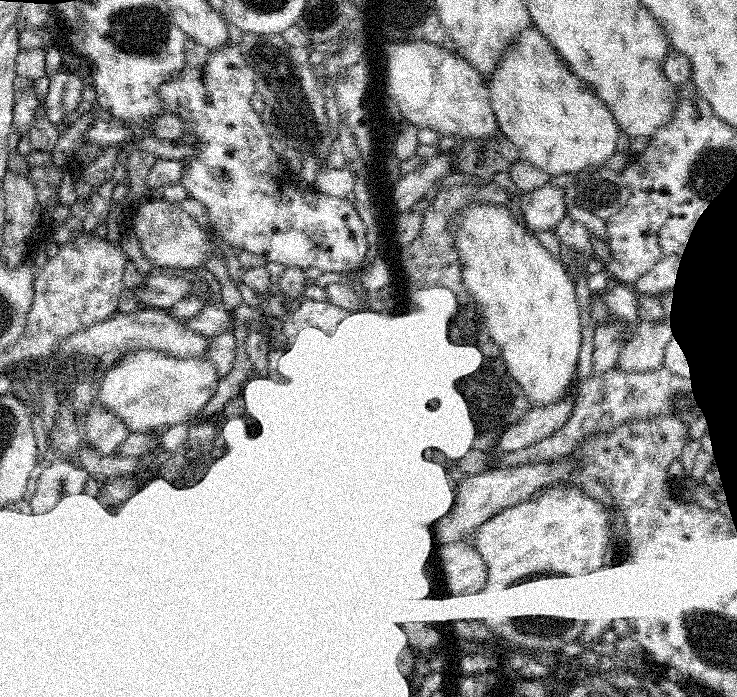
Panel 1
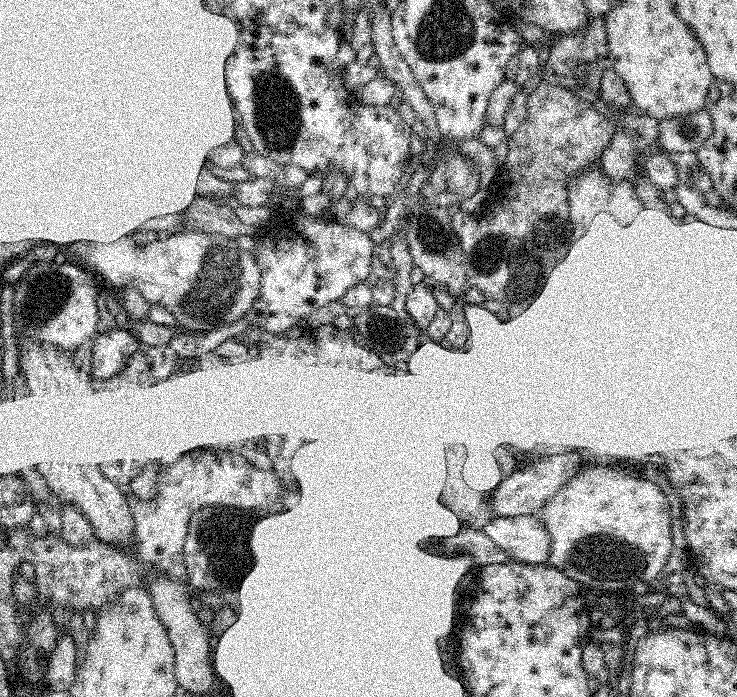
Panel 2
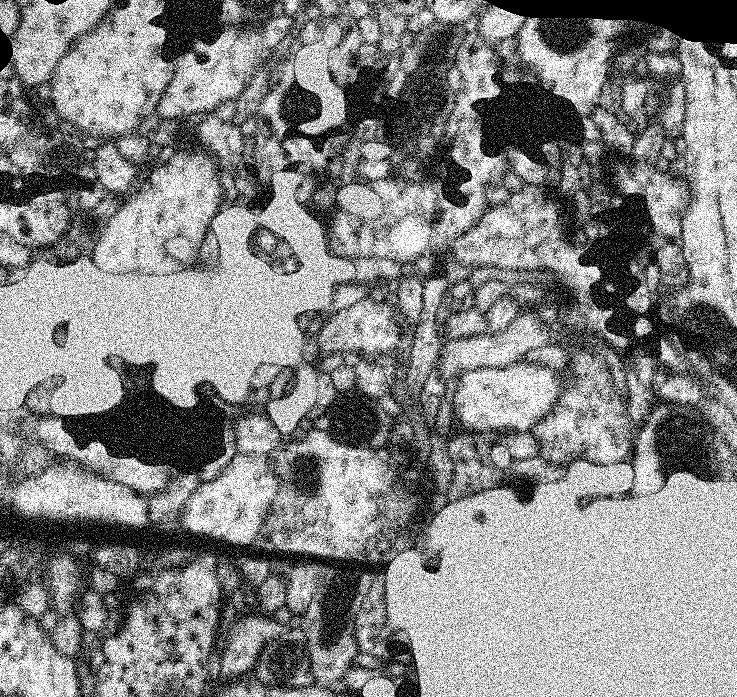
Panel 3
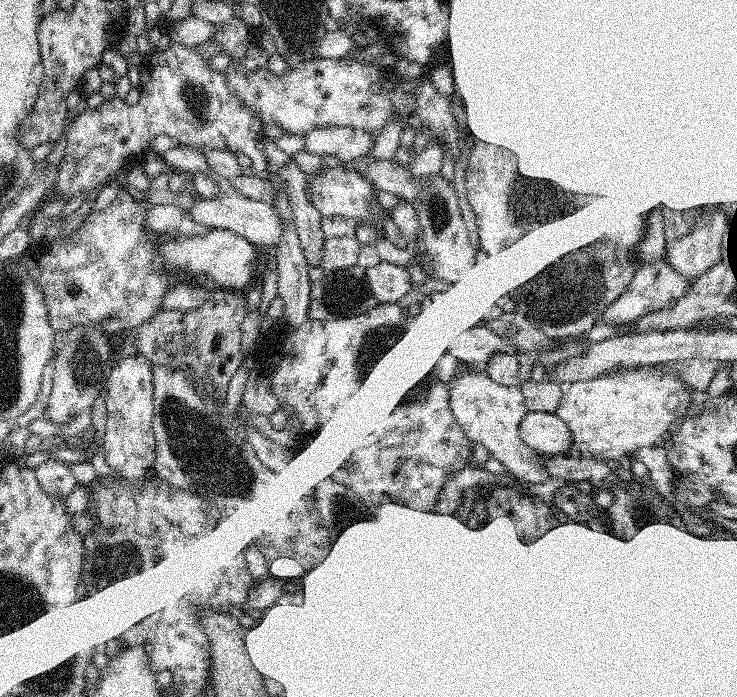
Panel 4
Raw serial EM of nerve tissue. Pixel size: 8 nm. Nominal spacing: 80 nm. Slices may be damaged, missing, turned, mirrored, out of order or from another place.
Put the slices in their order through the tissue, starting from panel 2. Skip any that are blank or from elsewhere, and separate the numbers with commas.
2, 1, 3, 4

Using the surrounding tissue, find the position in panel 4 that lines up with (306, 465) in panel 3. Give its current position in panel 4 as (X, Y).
(387, 340)

